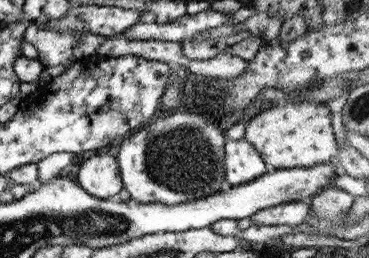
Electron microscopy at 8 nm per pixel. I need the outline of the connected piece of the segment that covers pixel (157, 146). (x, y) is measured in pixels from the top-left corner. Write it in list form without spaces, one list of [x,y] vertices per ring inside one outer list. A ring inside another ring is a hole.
[[[182,109],[169,113],[160,110],[146,126],[136,129],[120,142],[118,151],[115,152],[115,161],[122,185],[128,191],[130,199],[140,204],[177,205],[204,198],[220,190],[223,182],[224,143],[218,121],[212,117]]]

